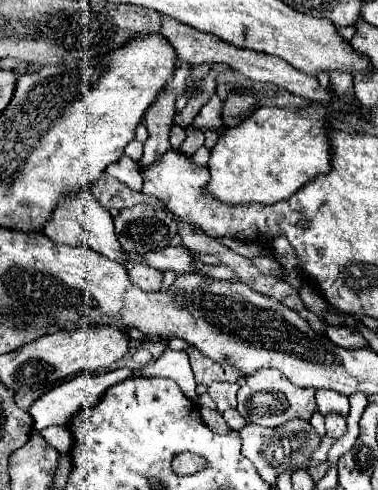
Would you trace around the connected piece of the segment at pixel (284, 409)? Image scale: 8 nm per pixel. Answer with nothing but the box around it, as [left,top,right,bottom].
[236,370,318,428]

